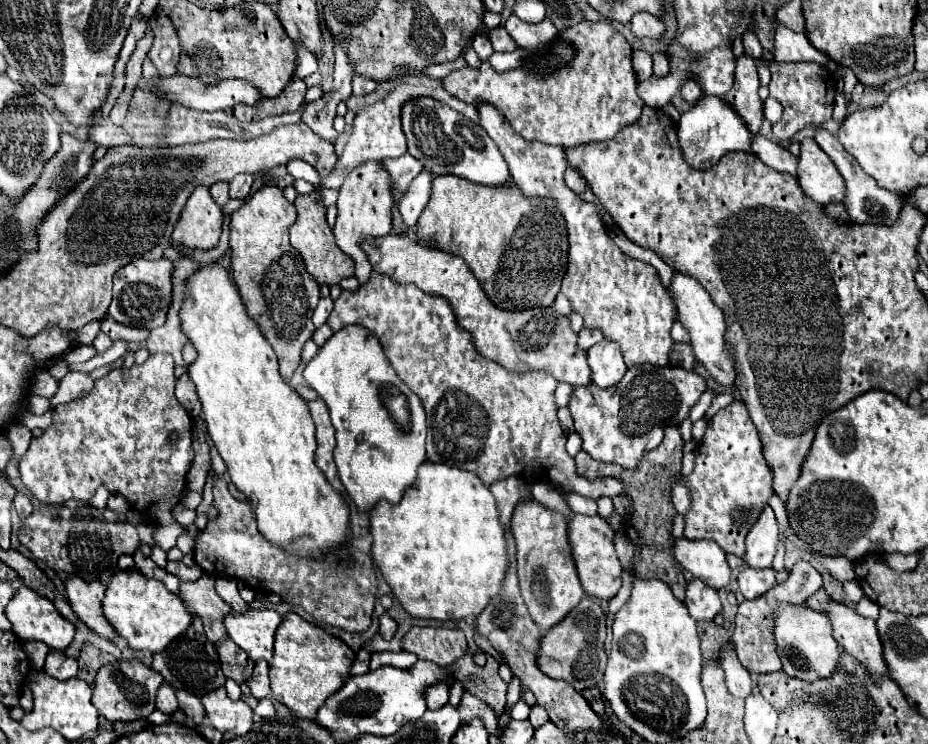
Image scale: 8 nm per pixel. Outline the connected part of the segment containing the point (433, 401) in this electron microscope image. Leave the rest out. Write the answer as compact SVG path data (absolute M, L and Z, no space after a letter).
M374 272L368 284L360 286L358 292L340 294L326 322L334 332L348 324L358 324L370 330L380 340L384 354L396 370L398 378L420 398L426 410L428 460L474 472L486 486L508 476L520 476L526 478L530 484L546 482L554 488L560 486L562 490L594 500L600 496L612 498L622 494L624 484L620 484L616 478L588 480L576 474L574 458L566 452L566 432L560 428L560 422L556 418L558 408L554 402L554 390L558 382L544 372L508 372L504 370L504 366L478 356L468 338L468 332L460 330L450 304L444 298L428 296L412 284L400 286L388 276Z

